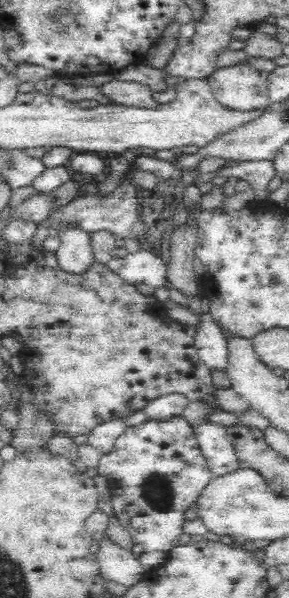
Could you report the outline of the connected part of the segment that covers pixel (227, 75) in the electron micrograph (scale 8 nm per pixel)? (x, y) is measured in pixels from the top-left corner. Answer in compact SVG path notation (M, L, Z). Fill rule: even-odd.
M247 62L216 69L207 80L211 86L212 95L229 111L261 111L272 103L266 81L261 79L260 71L251 68Z

